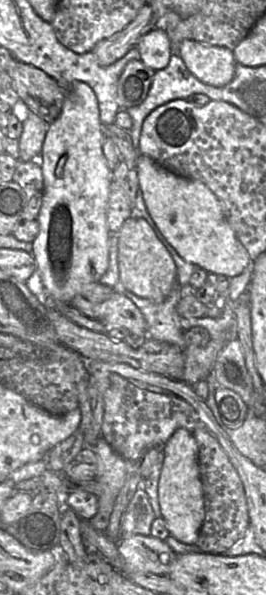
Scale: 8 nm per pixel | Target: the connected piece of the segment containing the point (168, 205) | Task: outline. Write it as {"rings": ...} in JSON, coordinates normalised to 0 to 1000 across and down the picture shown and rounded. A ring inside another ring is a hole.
{"rings":[[[538,259],[508,286],[556,358],[680,434],[820,464],[876,467],[917,457],[940,430],[857,375],[831,339],[763,306],[669,294]]]}

